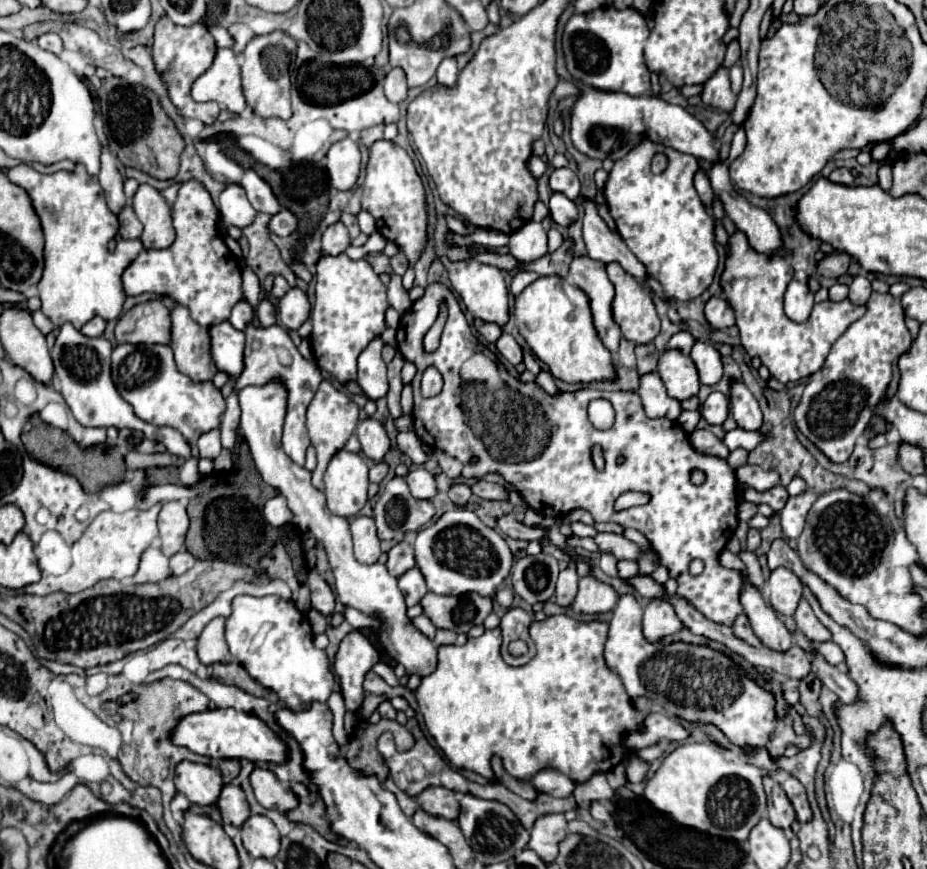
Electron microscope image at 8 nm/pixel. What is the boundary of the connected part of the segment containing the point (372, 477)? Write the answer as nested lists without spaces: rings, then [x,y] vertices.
[[[377,463],[375,467],[369,469],[369,481],[371,481],[371,483],[381,483],[381,481],[385,479],[387,471],[389,471],[389,467],[387,467],[385,463]]]

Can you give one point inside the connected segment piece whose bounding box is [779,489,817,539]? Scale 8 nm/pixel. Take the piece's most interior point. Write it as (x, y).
(793, 515)

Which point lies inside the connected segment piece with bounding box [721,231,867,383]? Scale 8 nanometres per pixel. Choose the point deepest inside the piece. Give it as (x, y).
(753, 284)

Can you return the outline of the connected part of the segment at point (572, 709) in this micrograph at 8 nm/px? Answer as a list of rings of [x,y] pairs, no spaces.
[[[567,615],[533,621],[531,639],[537,647],[537,653],[523,667],[509,667],[503,663],[499,655],[499,629],[485,631],[481,637],[469,639],[463,647],[439,647],[439,663],[435,673],[423,677],[415,691],[431,737],[455,767],[475,771],[489,779],[489,783],[495,783],[495,775],[489,763],[493,755],[499,755],[507,773],[521,781],[529,781],[541,769],[557,769],[575,783],[587,783],[593,773],[613,769],[627,755],[623,747],[625,733],[639,729],[643,715],[633,707],[633,701],[625,693],[619,675],[605,661],[603,651],[607,631],[607,623],[581,623]]]

